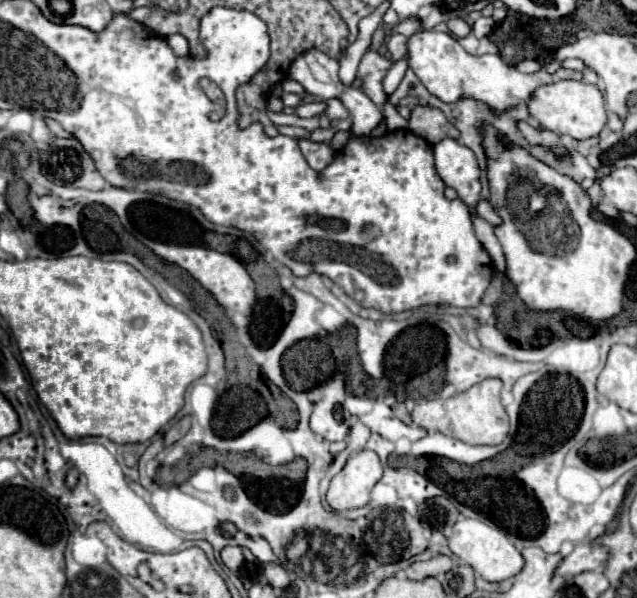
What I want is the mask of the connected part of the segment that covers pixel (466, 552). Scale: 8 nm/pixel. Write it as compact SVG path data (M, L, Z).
M458 519L452 527L450 535L450 551L460 557L466 565L470 565L480 577L486 581L504 581L520 573L524 567L524 557L516 551L516 547L506 539L506 533L500 527L494 527L494 523L482 523L478 519Z

